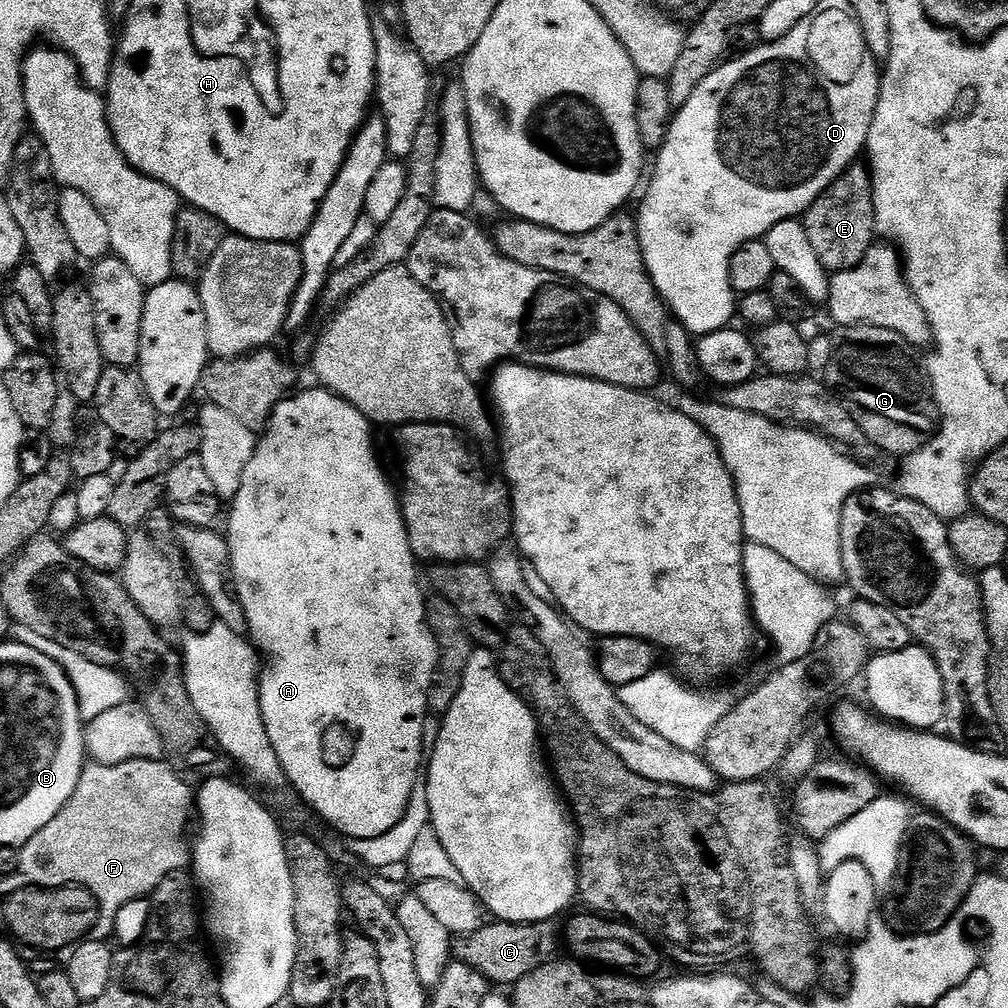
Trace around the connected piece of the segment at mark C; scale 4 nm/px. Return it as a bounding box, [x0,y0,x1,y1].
[454,920,558,986]

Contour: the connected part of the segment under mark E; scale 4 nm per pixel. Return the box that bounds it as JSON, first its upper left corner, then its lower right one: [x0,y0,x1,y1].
[802,166,878,274]

